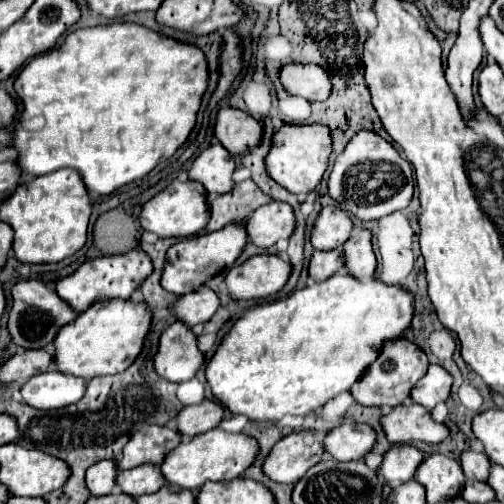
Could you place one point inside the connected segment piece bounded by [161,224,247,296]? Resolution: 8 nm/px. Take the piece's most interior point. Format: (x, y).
(189, 263)

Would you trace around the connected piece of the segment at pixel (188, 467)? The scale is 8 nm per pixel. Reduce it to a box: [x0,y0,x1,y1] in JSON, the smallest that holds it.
[161,428,257,490]

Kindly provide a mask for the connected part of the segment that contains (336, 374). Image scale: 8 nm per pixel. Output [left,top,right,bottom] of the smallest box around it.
[205,274,413,422]

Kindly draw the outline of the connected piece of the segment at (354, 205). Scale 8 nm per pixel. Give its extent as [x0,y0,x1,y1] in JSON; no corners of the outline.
[327,130,413,220]

